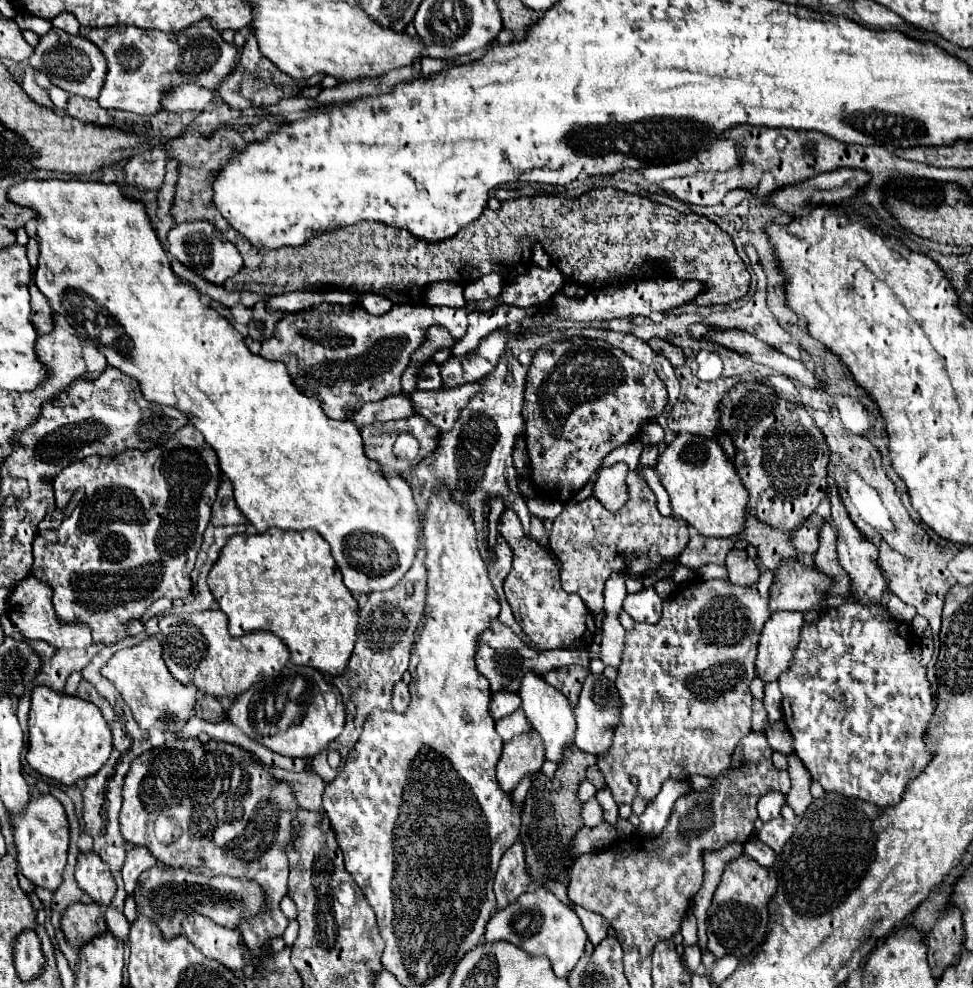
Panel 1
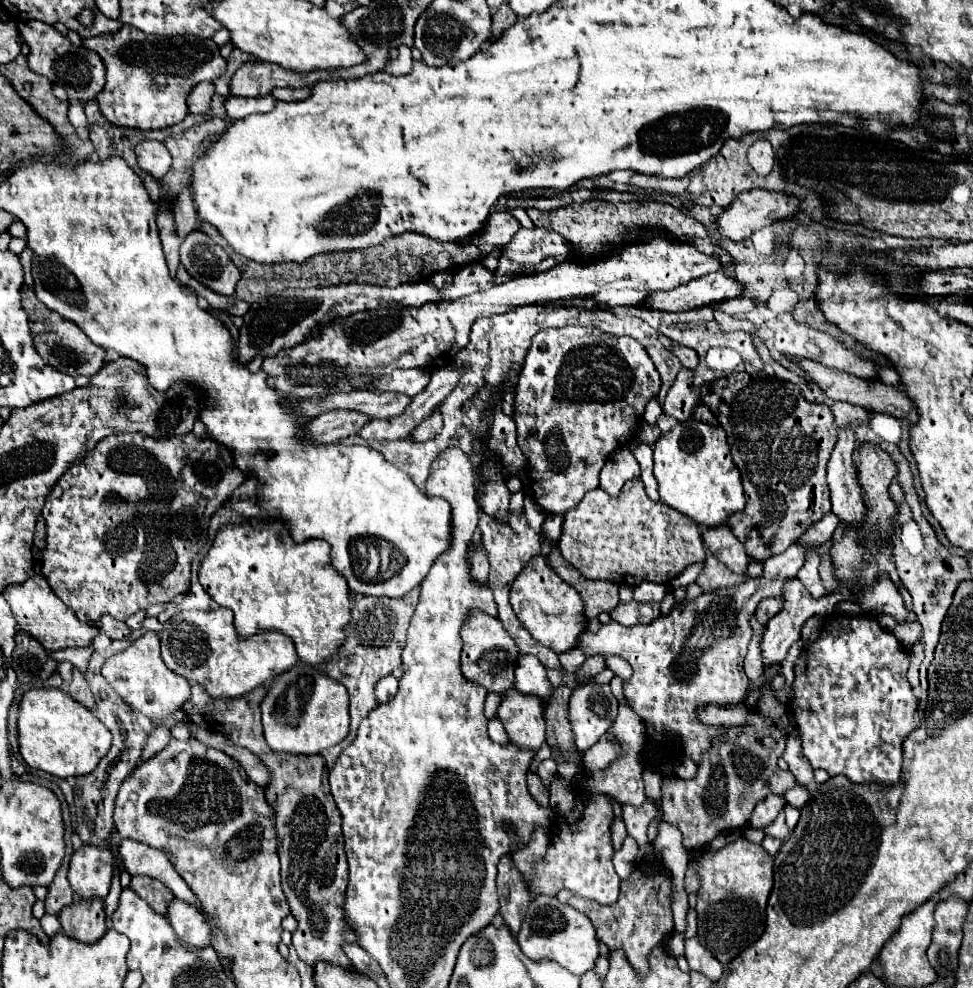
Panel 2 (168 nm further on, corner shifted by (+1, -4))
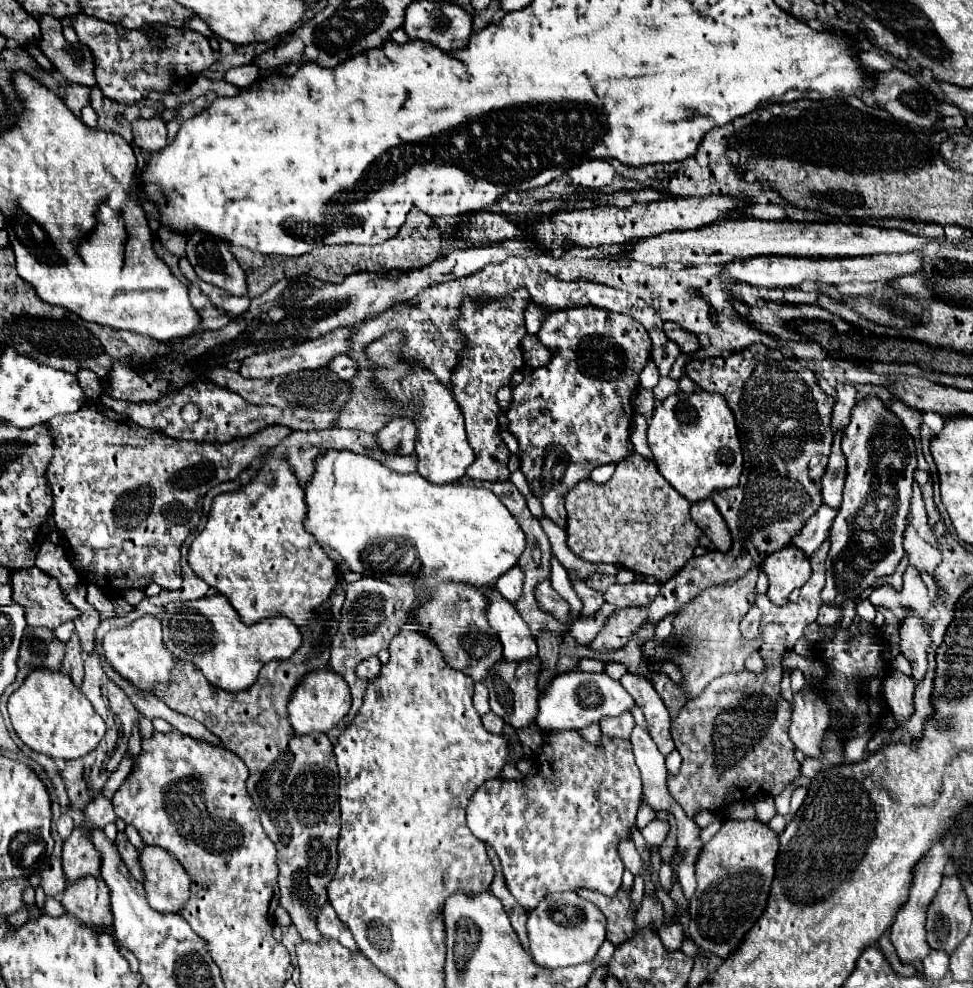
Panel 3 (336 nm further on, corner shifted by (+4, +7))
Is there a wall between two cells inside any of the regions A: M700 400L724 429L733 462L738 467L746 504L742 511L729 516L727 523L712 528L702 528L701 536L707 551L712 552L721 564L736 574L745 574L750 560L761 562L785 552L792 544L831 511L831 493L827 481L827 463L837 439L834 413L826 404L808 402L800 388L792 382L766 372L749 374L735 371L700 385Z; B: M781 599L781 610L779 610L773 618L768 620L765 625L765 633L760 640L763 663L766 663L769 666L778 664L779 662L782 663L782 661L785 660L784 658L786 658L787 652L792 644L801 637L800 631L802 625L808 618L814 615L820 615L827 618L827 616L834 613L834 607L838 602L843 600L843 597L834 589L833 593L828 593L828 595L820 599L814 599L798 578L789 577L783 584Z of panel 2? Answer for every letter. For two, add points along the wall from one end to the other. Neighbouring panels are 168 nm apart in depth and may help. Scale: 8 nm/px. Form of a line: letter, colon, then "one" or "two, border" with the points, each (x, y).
A: two, border (727, 522), (731, 533), (743, 545), (746, 557), (749, 560)
B: one

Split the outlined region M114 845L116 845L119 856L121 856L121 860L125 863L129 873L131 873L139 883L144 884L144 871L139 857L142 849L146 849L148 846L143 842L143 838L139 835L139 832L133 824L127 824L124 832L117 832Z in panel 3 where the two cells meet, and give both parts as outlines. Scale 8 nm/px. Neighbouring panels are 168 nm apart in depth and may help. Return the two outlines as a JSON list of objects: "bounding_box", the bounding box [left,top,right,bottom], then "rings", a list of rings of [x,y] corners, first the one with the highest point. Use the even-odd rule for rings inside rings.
[{"bounding_box":[125,824,148,851],"rings":[[[127,824],[125,827],[125,836],[127,836],[127,840],[131,842],[135,846],[137,851],[142,851],[142,849],[148,848],[148,846],[143,842],[143,838],[139,835],[137,829],[135,829],[133,824]]]},{"bounding_box":[114,832,144,884],"rings":[[[117,832],[117,836],[114,840],[114,845],[116,845],[119,856],[121,856],[121,860],[123,860],[123,863],[125,863],[129,873],[131,873],[131,875],[133,875],[133,877],[135,877],[139,883],[144,884],[144,871],[139,860],[140,851],[137,851],[135,846],[127,840],[125,832]]]}]

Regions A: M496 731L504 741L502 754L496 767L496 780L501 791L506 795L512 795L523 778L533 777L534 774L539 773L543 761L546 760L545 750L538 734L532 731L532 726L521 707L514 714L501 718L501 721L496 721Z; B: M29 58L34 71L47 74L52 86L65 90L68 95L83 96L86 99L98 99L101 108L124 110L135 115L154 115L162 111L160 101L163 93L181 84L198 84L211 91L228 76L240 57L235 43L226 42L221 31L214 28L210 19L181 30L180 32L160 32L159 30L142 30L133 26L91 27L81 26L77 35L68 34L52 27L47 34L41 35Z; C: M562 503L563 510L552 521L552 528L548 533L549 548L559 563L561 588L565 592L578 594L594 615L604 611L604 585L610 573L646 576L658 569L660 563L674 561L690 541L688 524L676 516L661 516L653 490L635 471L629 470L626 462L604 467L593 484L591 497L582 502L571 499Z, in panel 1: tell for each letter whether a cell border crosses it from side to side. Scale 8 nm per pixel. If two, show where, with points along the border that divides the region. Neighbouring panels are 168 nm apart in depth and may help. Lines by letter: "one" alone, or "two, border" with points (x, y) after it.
A: two, border (531, 731), (526, 734), (516, 735), (504, 742)
B: two, border (77, 33), (87, 38), (106, 59), (105, 76), (98, 98)
C: two, border (629, 470), (625, 478), (629, 497), (615, 513), (591, 497)

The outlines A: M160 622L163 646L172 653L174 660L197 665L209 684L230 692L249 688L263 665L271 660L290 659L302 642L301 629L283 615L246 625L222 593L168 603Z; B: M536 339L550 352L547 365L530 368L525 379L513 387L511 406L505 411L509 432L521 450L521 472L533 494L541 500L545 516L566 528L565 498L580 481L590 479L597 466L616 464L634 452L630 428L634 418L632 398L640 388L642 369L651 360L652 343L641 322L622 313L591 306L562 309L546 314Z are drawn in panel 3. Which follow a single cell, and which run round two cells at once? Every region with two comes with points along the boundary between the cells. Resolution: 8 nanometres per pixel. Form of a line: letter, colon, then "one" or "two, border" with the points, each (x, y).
A: one
B: one

